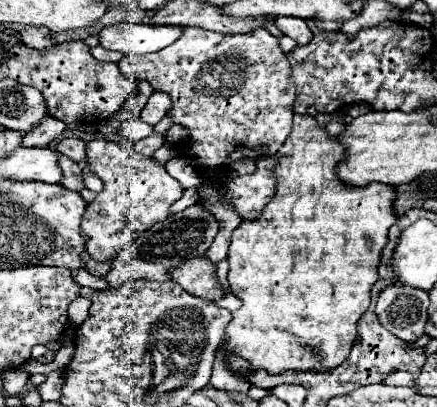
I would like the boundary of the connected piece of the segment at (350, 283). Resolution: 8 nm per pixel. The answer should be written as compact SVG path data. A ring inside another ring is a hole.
M295 114L293 118L293 128L291 128L291 134L285 142L285 148L281 150L283 156L287 158L281 158L277 162L277 168L275 168L275 174L277 174L277 188L275 188L275 196L271 198L271 202L263 208L263 212L259 214L259 218L256 220L243 220L235 230L233 230L233 236L231 236L231 246L229 246L229 256L227 256L227 262L229 262L229 274L227 274L227 280L229 280L229 288L231 292L243 300L243 306L239 310L233 312L233 318L231 322L227 324L227 330L225 330L225 336L227 336L227 342L225 342L225 356L223 356L223 362L225 362L225 368L239 380L247 380L249 374L253 374L255 370L265 370L267 374L281 374L281 372L287 372L287 370L313 370L313 372L327 372L335 366L339 366L341 362L347 360L349 352L351 352L351 346L355 344L355 334L357 334L357 322L359 318L367 312L369 304L371 304L371 288L373 284L377 282L377 266L379 266L379 260L381 260L381 250L385 248L387 244L387 230L397 222L395 214L393 214L393 200L395 200L395 188L387 186L387 184L367 184L363 188L357 188L357 186L345 186L337 176L335 176L335 164L345 156L345 150L343 146L335 140L335 138L329 138L327 132L325 132L325 144L317 144L321 140L321 128L317 126L317 122L313 120L313 116L307 116L307 114ZM367 238L373 240L373 248L367 246ZM233 356L239 356L243 358L245 362L249 362L251 366L251 372L241 372L241 370L235 370L231 366L231 358Z

